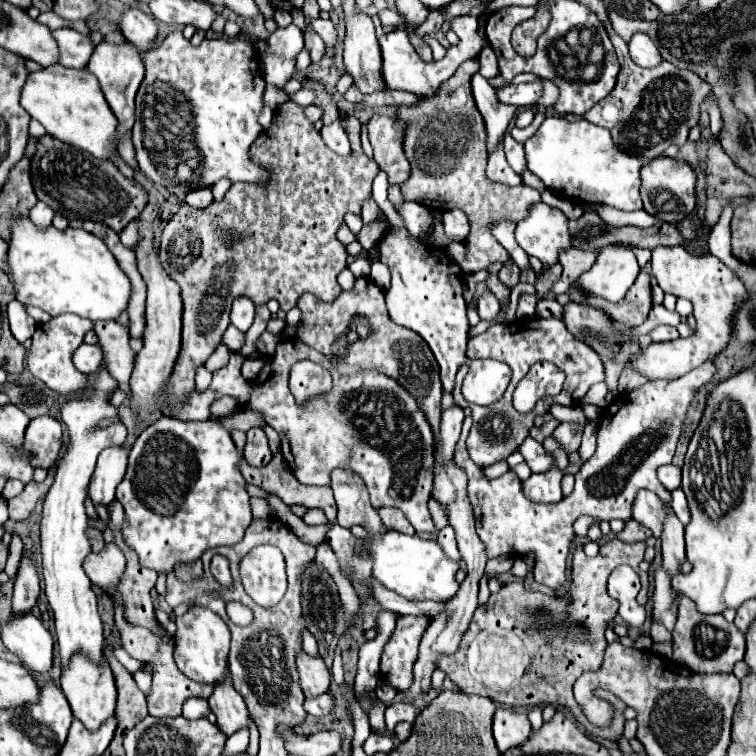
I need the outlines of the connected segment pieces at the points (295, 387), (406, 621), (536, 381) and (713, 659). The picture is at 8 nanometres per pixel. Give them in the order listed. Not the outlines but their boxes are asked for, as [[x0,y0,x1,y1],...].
[[290,360,332,406],[380,616,428,690],[514,362,564,414],[672,596,746,674]]

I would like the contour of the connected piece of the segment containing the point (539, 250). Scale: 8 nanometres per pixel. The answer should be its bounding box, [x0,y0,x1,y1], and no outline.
[516,202,572,266]

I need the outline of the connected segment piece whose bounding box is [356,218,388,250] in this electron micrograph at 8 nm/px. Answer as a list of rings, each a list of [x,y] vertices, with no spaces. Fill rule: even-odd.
[[[378,218],[370,224],[364,224],[362,230],[356,234],[356,240],[362,244],[364,250],[370,250],[372,246],[376,246],[380,242],[380,236],[386,230],[386,226],[388,226],[388,222],[384,218]]]

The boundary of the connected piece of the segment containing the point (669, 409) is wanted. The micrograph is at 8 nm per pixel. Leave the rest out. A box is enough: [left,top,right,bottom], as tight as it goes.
[454,362,714,590]

